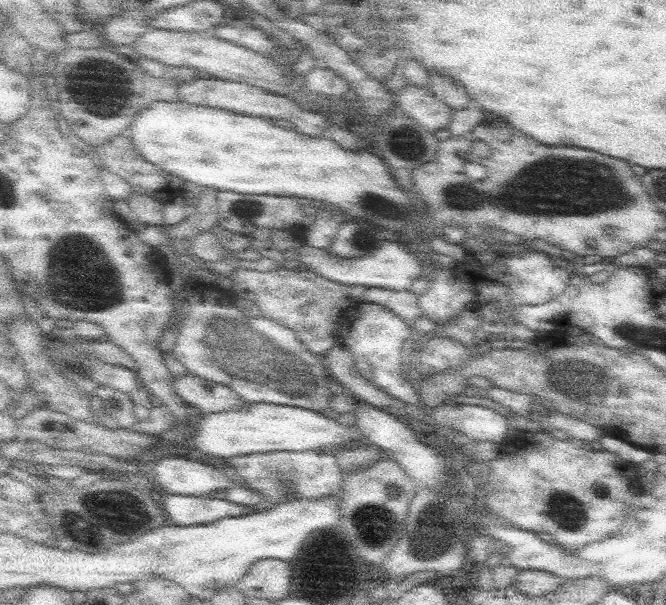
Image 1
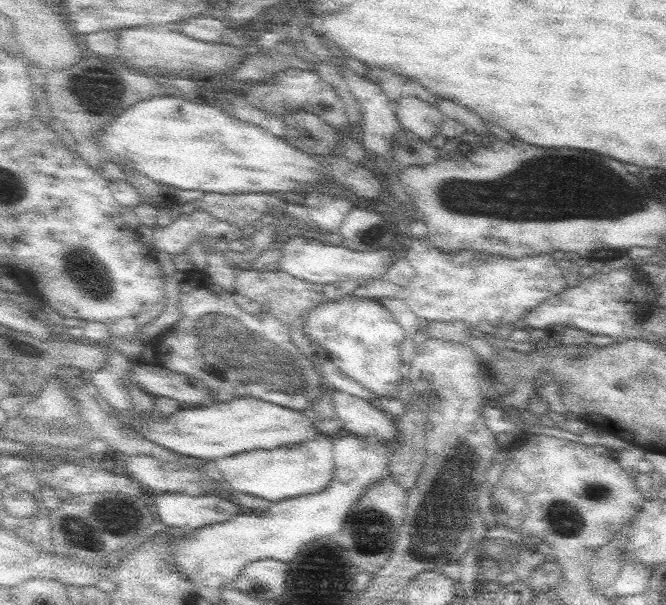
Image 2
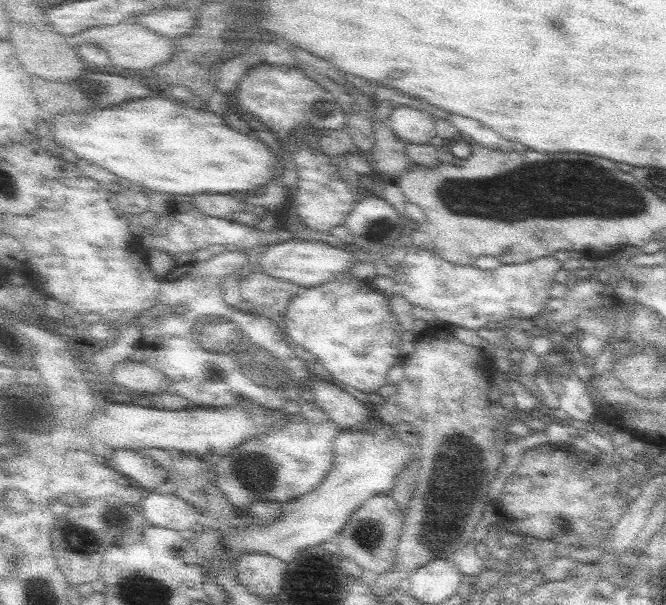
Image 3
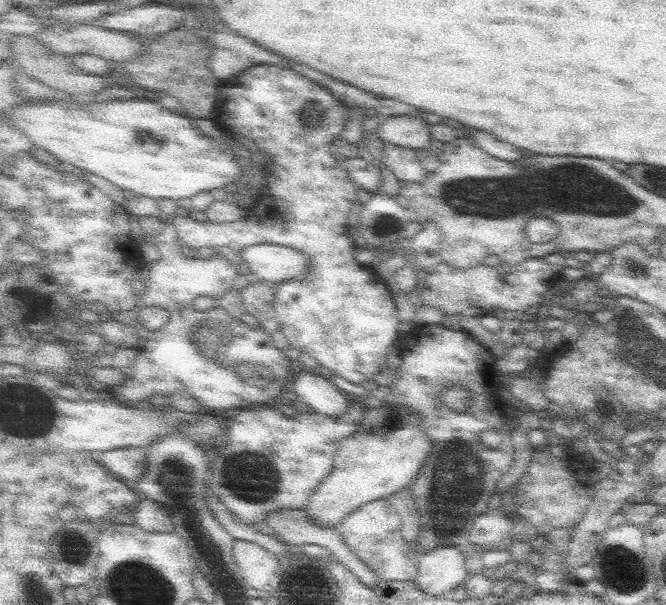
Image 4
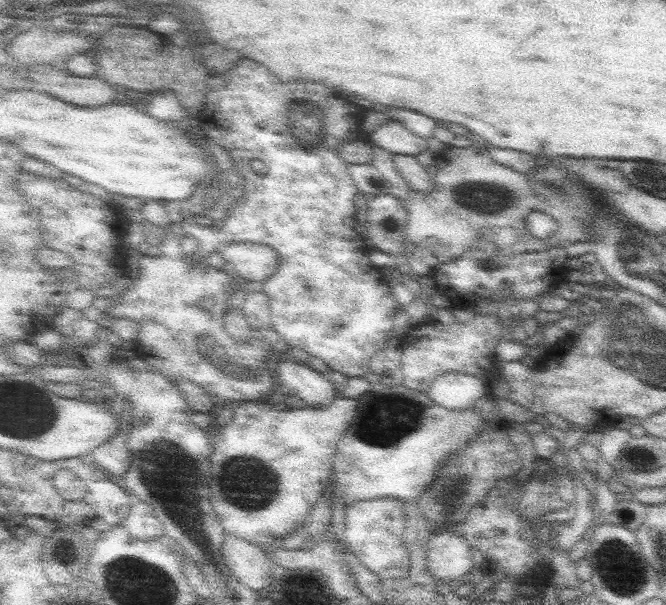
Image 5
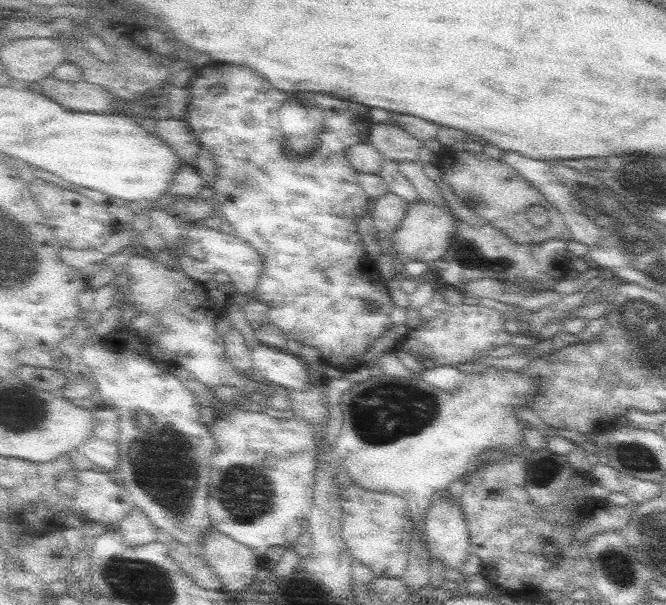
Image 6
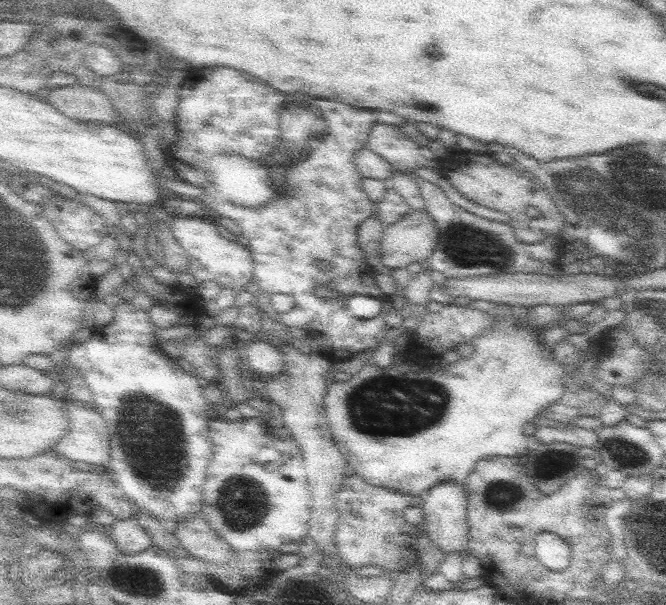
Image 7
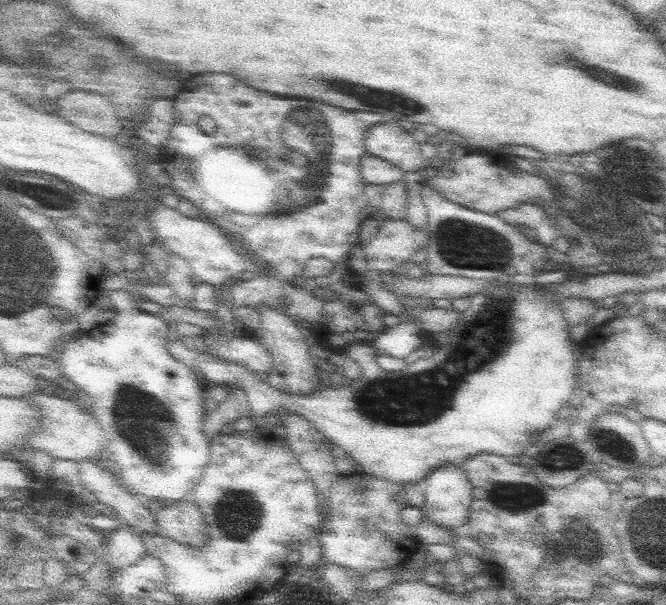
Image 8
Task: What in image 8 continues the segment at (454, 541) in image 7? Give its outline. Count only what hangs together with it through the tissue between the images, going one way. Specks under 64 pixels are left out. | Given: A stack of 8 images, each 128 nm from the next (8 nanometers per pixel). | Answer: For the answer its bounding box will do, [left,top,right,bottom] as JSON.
[425,464,473,529]

